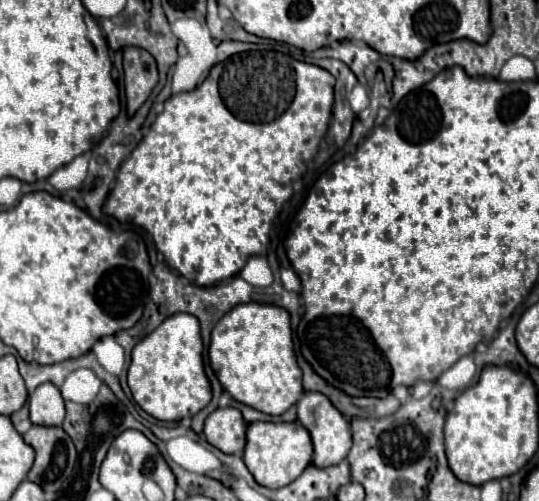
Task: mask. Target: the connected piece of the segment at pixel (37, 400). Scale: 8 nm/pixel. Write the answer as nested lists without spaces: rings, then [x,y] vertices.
[[[40,385],[28,399],[30,421],[44,427],[60,427],[64,421],[64,401],[56,385]]]

